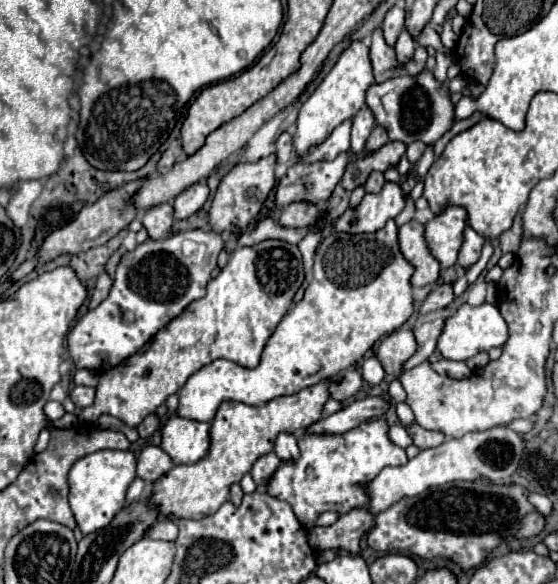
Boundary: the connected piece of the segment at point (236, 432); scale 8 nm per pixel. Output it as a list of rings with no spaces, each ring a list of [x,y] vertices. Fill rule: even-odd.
[[[336,375],[332,379],[306,387],[296,395],[268,401],[262,407],[252,407],[238,401],[224,401],[212,421],[210,453],[194,465],[174,465],[174,469],[170,469],[170,473],[166,473],[166,477],[162,477],[158,485],[154,485],[154,501],[162,505],[162,517],[176,515],[186,519],[202,519],[210,513],[216,513],[220,505],[230,499],[230,485],[240,483],[240,479],[252,469],[256,459],[274,449],[278,433],[302,433],[318,419],[322,419],[324,403],[330,399],[328,383],[340,379],[342,377]]]

